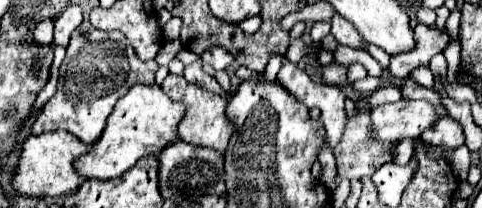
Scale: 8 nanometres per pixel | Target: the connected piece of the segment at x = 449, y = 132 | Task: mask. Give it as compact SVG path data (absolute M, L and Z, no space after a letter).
M442 117L434 127L422 133L422 139L430 145L442 145L448 149L458 149L464 145L464 129L452 117Z

